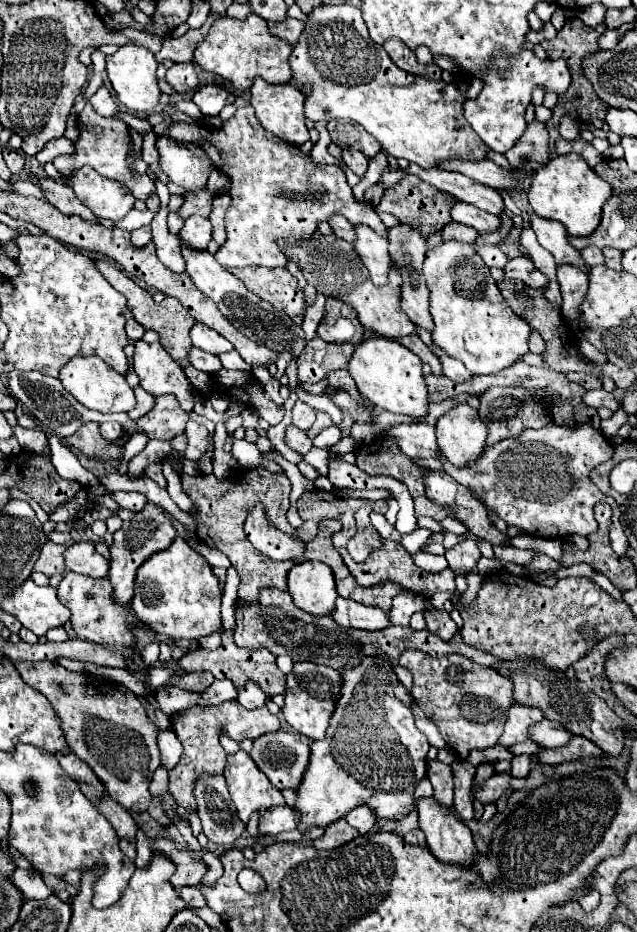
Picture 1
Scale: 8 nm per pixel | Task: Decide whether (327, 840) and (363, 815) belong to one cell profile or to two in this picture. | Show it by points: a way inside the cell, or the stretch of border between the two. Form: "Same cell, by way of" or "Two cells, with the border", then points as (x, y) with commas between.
Two cells, with the border (345, 818), (349, 825), (356, 827), (360, 831), (360, 834)

